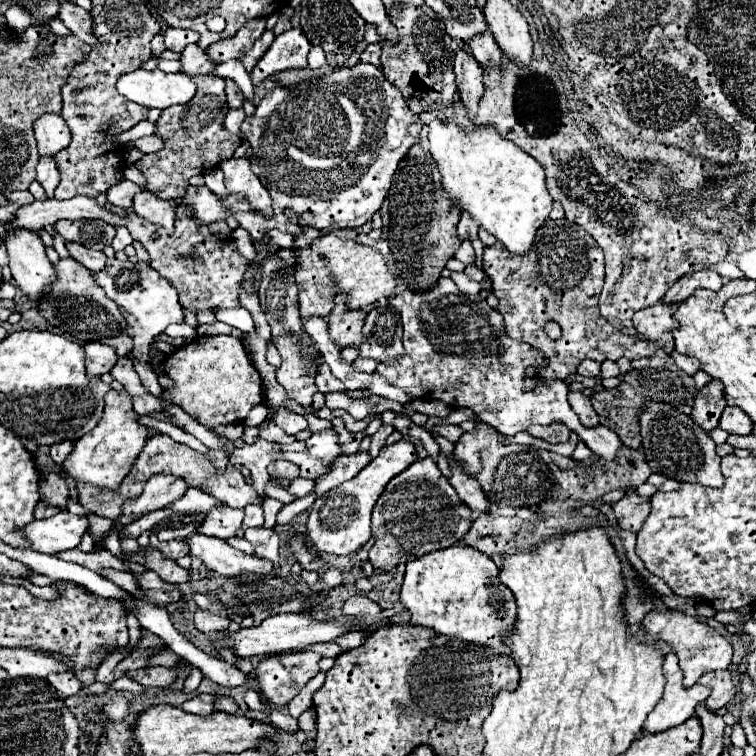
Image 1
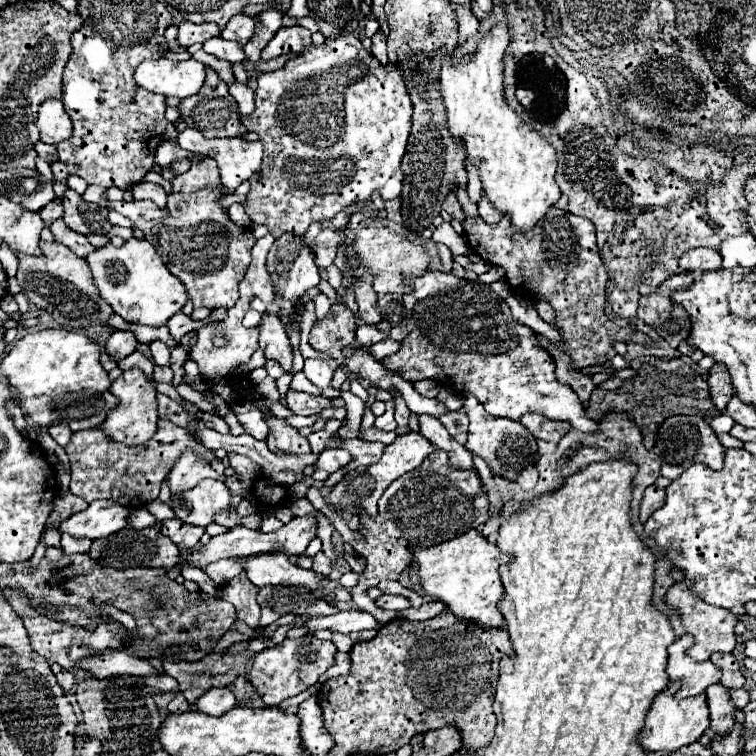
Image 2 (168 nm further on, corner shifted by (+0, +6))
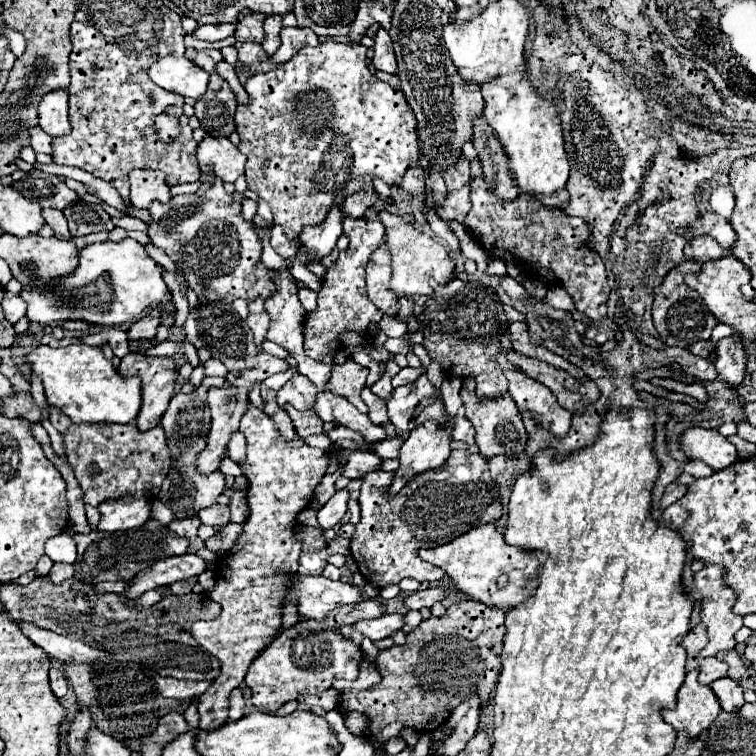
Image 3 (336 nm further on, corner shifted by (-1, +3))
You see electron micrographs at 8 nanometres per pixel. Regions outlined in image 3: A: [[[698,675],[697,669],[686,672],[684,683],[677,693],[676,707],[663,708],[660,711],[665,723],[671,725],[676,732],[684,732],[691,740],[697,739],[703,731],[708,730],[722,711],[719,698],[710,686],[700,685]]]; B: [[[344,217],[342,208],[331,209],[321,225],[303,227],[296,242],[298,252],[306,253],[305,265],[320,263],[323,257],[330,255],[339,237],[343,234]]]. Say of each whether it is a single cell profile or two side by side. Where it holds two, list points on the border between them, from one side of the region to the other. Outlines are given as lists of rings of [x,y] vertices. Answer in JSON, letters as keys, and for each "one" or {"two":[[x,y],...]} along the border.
{"A":"one","B":"one"}

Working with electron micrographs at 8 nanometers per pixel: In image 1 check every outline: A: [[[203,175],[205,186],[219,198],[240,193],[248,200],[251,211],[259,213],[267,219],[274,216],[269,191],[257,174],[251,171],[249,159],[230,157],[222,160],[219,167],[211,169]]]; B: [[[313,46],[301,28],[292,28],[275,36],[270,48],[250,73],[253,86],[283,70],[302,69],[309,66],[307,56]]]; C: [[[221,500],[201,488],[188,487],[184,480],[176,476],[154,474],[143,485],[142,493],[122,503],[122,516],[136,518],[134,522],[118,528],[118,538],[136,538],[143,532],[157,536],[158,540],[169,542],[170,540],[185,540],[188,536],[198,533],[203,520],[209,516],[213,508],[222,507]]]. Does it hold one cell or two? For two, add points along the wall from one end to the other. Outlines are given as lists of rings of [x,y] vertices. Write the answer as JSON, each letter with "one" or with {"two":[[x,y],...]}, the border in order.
{"A":{"two":[[219,166],[223,184],[229,193]]},"B":"one","C":{"two":[[189,487],[180,496],[163,507],[147,511],[140,517]]}}

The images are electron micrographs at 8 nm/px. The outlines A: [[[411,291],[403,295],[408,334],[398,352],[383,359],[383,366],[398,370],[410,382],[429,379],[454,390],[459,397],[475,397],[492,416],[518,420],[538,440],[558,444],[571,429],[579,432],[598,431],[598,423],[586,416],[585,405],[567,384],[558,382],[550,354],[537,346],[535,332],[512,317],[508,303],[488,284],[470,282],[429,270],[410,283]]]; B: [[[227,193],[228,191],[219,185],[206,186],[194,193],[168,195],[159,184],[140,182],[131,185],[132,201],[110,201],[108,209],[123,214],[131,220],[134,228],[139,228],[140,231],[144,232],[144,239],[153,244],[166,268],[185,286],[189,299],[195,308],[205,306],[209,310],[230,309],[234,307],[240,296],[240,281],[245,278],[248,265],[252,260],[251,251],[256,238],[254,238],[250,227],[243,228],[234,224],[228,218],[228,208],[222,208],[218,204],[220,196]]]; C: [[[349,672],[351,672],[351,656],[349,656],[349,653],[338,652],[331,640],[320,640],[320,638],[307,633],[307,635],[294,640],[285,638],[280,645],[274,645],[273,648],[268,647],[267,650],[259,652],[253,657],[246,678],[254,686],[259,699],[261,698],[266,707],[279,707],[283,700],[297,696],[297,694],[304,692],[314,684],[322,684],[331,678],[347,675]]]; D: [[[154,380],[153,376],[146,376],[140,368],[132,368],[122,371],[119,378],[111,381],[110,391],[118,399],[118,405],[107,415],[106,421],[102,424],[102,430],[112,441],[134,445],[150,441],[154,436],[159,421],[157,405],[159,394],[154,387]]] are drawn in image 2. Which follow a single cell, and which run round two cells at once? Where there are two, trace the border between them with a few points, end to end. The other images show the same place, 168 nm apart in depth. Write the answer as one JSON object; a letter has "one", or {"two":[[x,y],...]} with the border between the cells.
{"A":{"two":[[519,420],[524,414],[533,411],[543,413],[553,420],[566,421],[572,428]]},"B":{"two":[[168,195],[164,207],[160,207],[149,199],[133,199]]},"C":{"two":[[338,652],[334,656],[334,663],[319,677],[319,683]]},"D":"one"}

